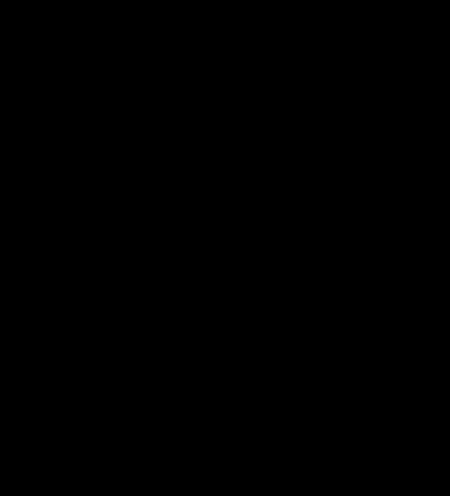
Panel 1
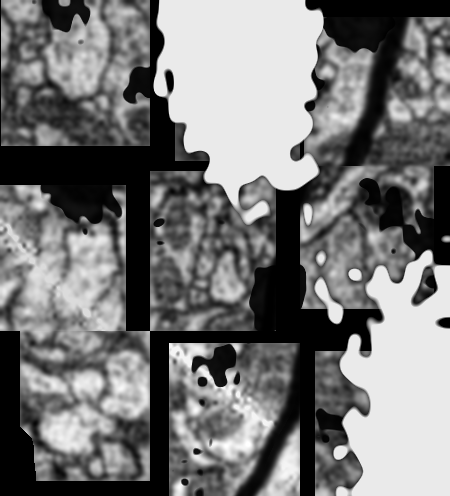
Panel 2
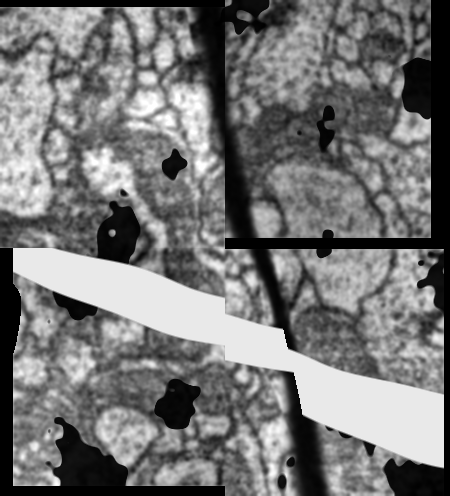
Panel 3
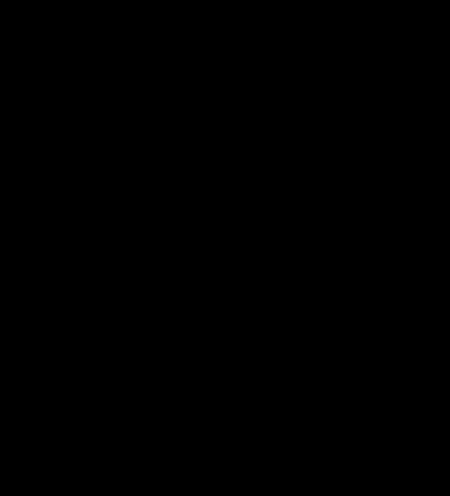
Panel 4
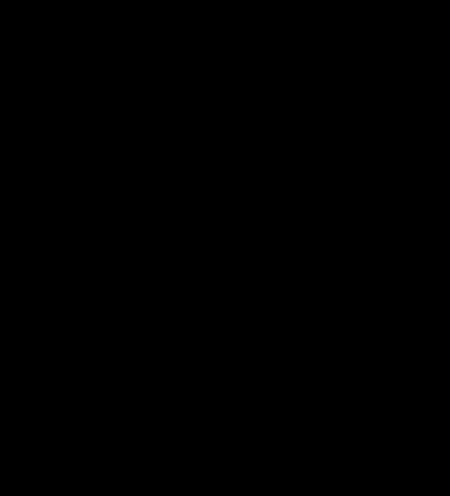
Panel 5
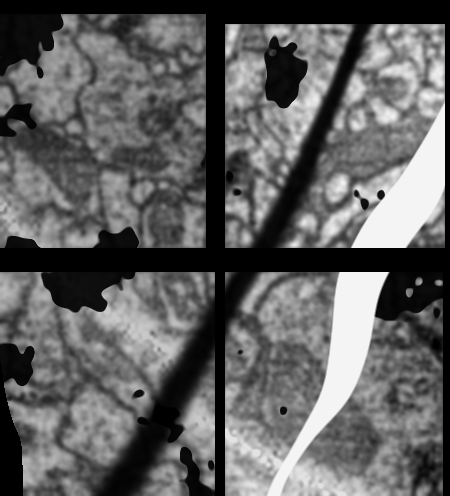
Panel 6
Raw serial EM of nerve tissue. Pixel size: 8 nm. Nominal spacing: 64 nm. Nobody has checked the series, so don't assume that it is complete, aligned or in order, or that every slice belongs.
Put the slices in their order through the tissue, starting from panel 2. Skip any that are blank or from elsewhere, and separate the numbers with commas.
2, 6, 3

